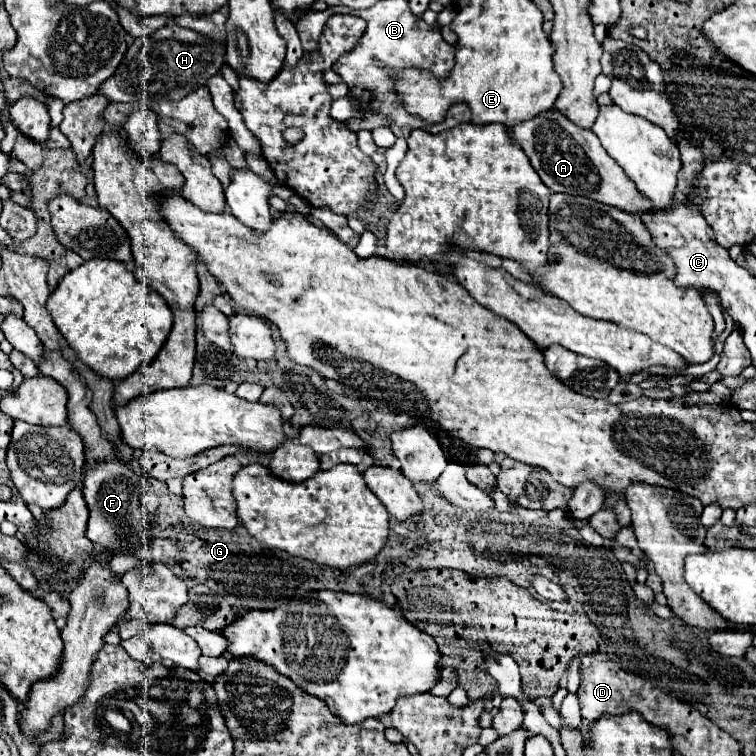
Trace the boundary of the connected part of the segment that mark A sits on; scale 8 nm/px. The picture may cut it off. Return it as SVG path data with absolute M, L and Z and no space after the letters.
M554 109L544 111L538 117L516 125L512 129L512 141L522 147L522 151L528 155L532 167L536 169L544 185L554 193L582 195L634 215L656 209L650 203L650 199L646 199L634 187L634 183L628 179L622 167L618 167L618 163L614 163L614 159L606 155L606 151L598 143L598 137L592 131L574 125Z

